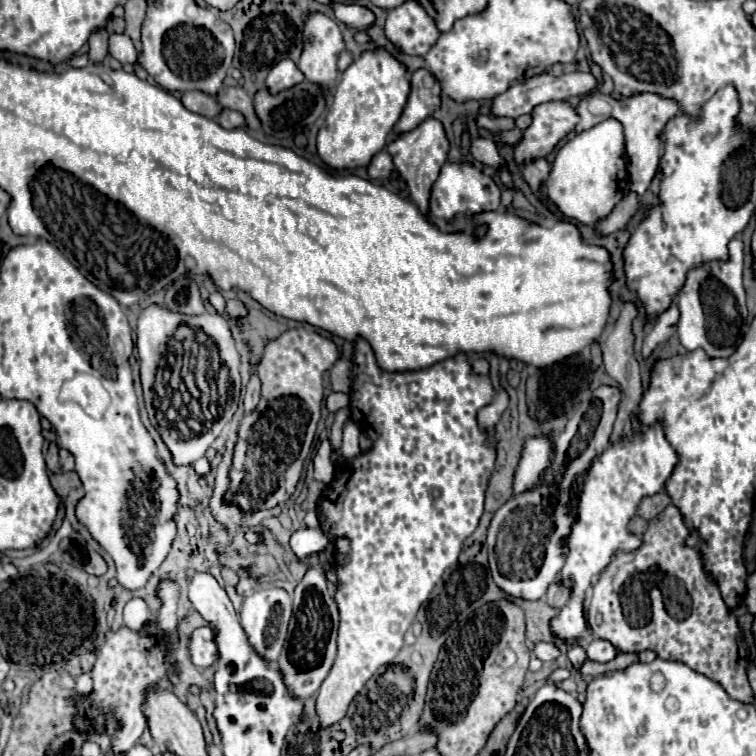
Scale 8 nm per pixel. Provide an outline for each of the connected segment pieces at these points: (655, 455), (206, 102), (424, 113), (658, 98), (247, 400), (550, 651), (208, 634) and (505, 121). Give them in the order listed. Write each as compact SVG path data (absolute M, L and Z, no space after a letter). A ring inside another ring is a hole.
M656 421L646 429L638 427L630 435L622 435L616 443L610 443L590 463L584 479L570 489L572 497L568 507L570 515L574 517L574 525L566 537L568 553L558 577L558 583L570 589L570 599L568 605L564 605L558 617L554 617L550 623L556 637L572 643L584 635L584 599L586 591L592 587L594 575L600 575L600 571L604 571L604 567L616 557L618 551L630 553L642 545L640 537L628 531L628 521L638 513L638 505L644 497L664 491L678 461L680 459L676 449L664 435L664 423Z
M186 91L186 93L182 93L180 101L184 103L184 107L188 111L204 115L208 119L216 119L220 113L220 105L216 103L216 99L212 99L210 95L206 95L202 91Z
M418 69L412 75L410 85L412 89L408 95L408 103L402 111L400 121L394 127L394 135L412 131L424 119L428 119L434 111L440 109L440 85L428 69Z
M590 93L586 97L580 97L578 105L576 105L576 113L580 115L580 123L576 125L576 133L590 129L594 125L598 125L600 121L614 117L622 123L624 133L626 133L626 159L628 159L628 187L632 193L636 193L638 197L642 197L646 193L646 189L650 187L652 179L656 177L658 171L658 161L660 161L660 153L662 153L662 143L658 139L658 133L662 131L662 127L668 123L668 119L672 119L676 113L680 111L680 105L676 103L676 99L664 99L662 95L656 93L636 93L630 97L620 97L614 99L610 95L602 95L602 93ZM592 95L600 95L602 101L606 101L610 105L610 113L604 115L594 115L588 109L588 97Z
M254 373L254 375L250 375L250 381L248 381L248 387L246 387L246 395L244 395L244 409L246 409L246 413L250 413L256 407L258 399L260 399L260 379Z
M536 643L534 655L540 661L554 661L554 659L560 657L560 649L556 647L556 643Z
M200 627L192 633L192 641L190 641L190 655L192 655L192 663L196 667L210 667L212 663L216 663L216 659L220 659L220 653L216 651L216 631L214 627Z
M480 115L476 119L476 123L488 131L510 131L510 129L516 129L516 123L514 119L508 119L508 117L490 117L490 115Z

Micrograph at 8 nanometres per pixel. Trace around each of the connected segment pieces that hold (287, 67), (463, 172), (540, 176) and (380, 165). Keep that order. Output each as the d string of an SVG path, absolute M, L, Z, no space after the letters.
M282 59L268 73L266 87L268 91L272 91L272 95L278 95L280 91L288 91L288 87L294 87L296 83L302 83L302 81L304 81L304 75L296 67L296 63L292 59Z
M446 161L440 169L440 177L432 187L430 215L436 219L452 221L456 215L464 215L468 221L486 211L498 211L500 207L500 185L482 173L478 165Z
M530 159L530 161L524 161L522 165L522 175L534 191L544 185L548 171L550 171L550 165L546 159Z
M380 151L374 155L374 159L368 165L368 177L370 179L380 179L380 177L390 177L394 165L392 165L392 157L386 151Z

